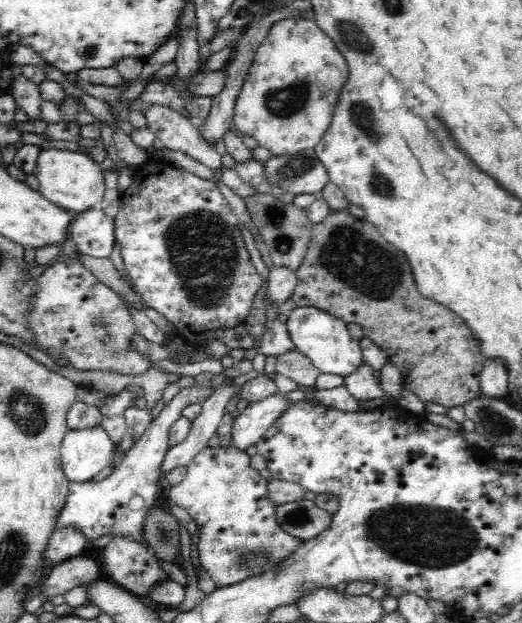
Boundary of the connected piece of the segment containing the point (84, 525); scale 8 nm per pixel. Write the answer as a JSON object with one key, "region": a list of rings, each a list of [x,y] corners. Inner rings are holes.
{"region":[[[201,373],[195,379],[198,385],[193,388],[180,388],[179,393],[175,396],[170,403],[165,406],[159,416],[150,423],[149,427],[139,440],[126,451],[125,457],[119,466],[101,481],[91,480],[85,483],[68,484],[69,489],[63,507],[59,509],[59,515],[53,519],[53,531],[60,530],[61,528],[73,527],[77,528],[79,532],[83,533],[85,539],[94,540],[102,535],[123,536],[131,538],[143,544],[157,560],[161,570],[165,571],[169,580],[176,581],[183,586],[188,585],[185,571],[181,565],[163,561],[154,549],[150,549],[150,543],[147,543],[144,538],[143,522],[146,513],[154,506],[155,502],[160,499],[158,493],[159,484],[159,467],[161,461],[169,449],[168,445],[168,432],[171,425],[177,418],[181,417],[181,409],[185,405],[191,405],[205,399],[211,393],[211,386],[209,386],[209,379],[213,375],[211,373]]]}

